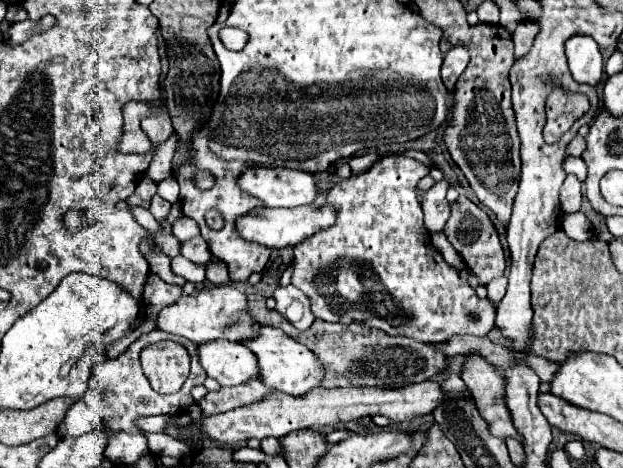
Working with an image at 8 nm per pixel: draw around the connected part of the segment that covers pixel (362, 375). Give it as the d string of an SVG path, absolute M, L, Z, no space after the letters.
M253 294L253 308L247 308L247 312L259 324L281 328L285 334L293 336L313 352L325 368L325 378L321 380L323 388L343 388L343 386L401 388L401 386L429 380L433 374L447 368L445 354L441 350L435 350L431 344L423 344L407 336L389 336L383 330L367 328L365 324L345 326L345 324L315 320L311 328L299 332L277 310L269 310L265 306L265 296L261 294Z

